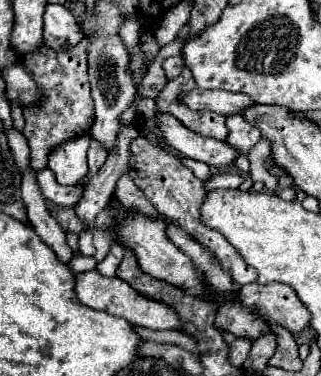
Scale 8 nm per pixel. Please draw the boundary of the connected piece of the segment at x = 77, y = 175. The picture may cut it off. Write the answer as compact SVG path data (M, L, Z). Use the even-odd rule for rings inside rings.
M86 135L64 141L50 153L48 157L48 169L54 173L56 181L60 185L76 185L86 173L86 149L90 145L90 139Z

